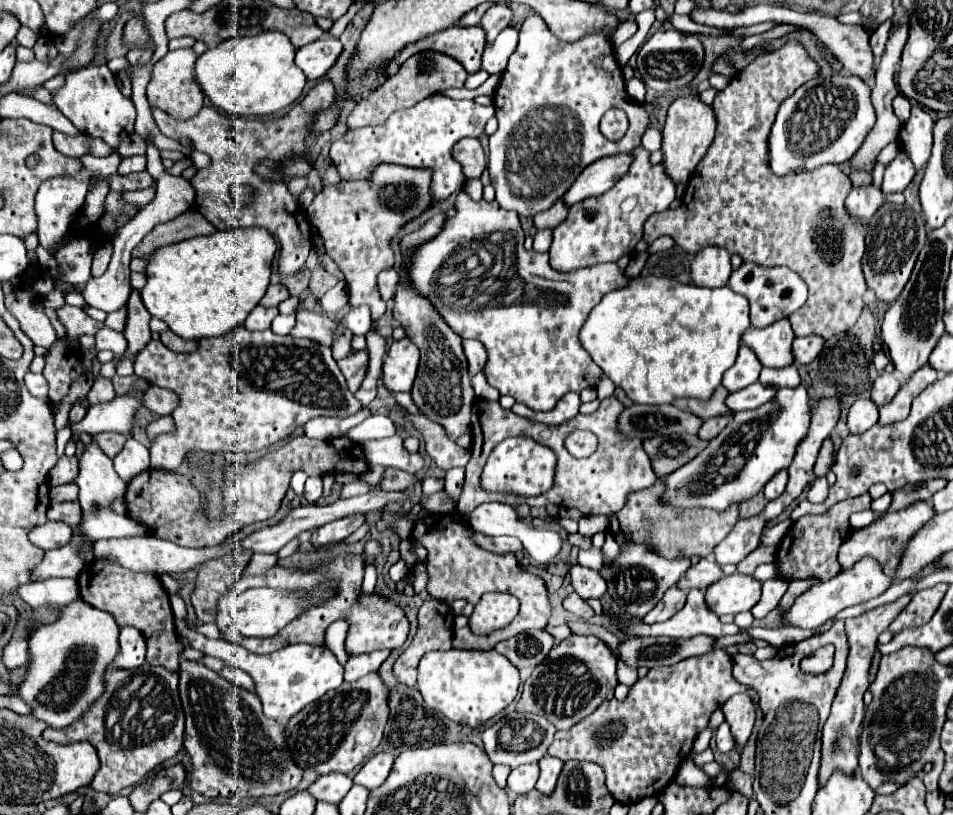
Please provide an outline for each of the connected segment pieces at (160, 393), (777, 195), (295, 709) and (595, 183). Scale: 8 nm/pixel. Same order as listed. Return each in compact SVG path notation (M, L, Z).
M150 386L142 398L144 398L144 406L160 416L170 414L174 410L174 406L178 404L176 394L168 392L168 390L160 390L158 386Z
M788 40L780 50L758 54L730 84L714 98L714 112L718 118L716 138L706 156L690 176L680 208L652 214L644 224L644 240L650 244L658 236L670 236L676 246L690 254L696 254L704 246L722 246L730 254L740 254L742 260L760 262L762 266L788 266L804 278L808 284L808 300L788 320L796 336L822 336L824 340L852 328L864 308L862 294L866 282L862 278L862 254L866 224L856 222L844 206L848 190L852 188L850 178L834 164L820 166L820 170L800 172L792 176L776 176L768 170L768 134L774 124L778 106L794 94L796 88L812 78L820 76L820 66L808 56L798 40Z
M176 620L176 630L180 636L186 636L190 640L190 646L200 650L202 654L216 656L216 658L224 660L226 664L248 672L254 680L254 686L260 688L260 690L256 690L256 694L262 700L264 714L282 724L286 724L292 716L296 716L304 706L308 706L316 698L322 698L328 690L338 688L342 684L344 668L338 664L338 660L332 652L328 652L326 648L320 648L320 646L290 644L272 654L254 654L228 640L226 642L220 640L216 644L216 640L210 640L210 638L198 634L196 630L188 630L186 624L180 620Z
M616 154L616 158L600 158L600 162L592 162L592 166L588 166L588 170L584 170L566 190L562 202L572 206L588 196L604 194L604 190L610 190L614 182L620 180L620 174L628 168L628 162L632 162L630 154Z

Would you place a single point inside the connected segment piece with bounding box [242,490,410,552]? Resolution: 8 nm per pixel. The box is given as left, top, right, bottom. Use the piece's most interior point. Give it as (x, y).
(270, 539)

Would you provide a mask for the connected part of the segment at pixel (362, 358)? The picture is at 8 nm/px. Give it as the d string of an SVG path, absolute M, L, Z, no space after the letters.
M360 350L360 352L350 352L344 360L338 362L346 382L348 382L348 390L350 392L356 392L366 376L366 370L368 370L368 352L366 350Z

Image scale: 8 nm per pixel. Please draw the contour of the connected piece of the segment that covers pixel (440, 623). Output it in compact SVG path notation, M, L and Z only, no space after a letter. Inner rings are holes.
M442 600L424 602L422 608L418 610L418 632L416 632L412 644L396 660L396 678L400 678L400 682L404 682L410 688L416 686L416 668L418 668L420 658L430 650L452 648L452 628L454 628L454 610L450 604L446 604Z

